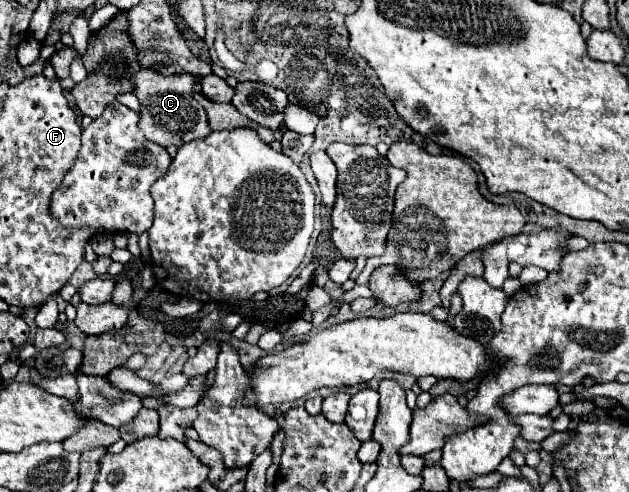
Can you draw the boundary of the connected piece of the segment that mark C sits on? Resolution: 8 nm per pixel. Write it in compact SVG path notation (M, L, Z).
M141 69L135 77L135 95L141 101L141 119L139 129L145 133L145 137L161 147L181 147L183 143L189 143L193 139L203 139L211 133L211 127L207 123L205 109L193 99L193 93L197 93L195 85L197 79L189 73L179 73L165 77L153 69Z

